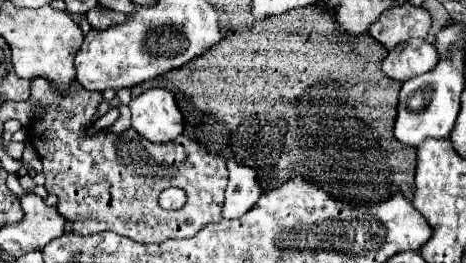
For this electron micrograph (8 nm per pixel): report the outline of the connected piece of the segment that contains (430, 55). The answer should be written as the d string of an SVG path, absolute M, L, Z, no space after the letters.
M409 38L407 42L397 44L383 62L383 72L399 82L423 74L435 66L439 60L437 48L425 38Z

